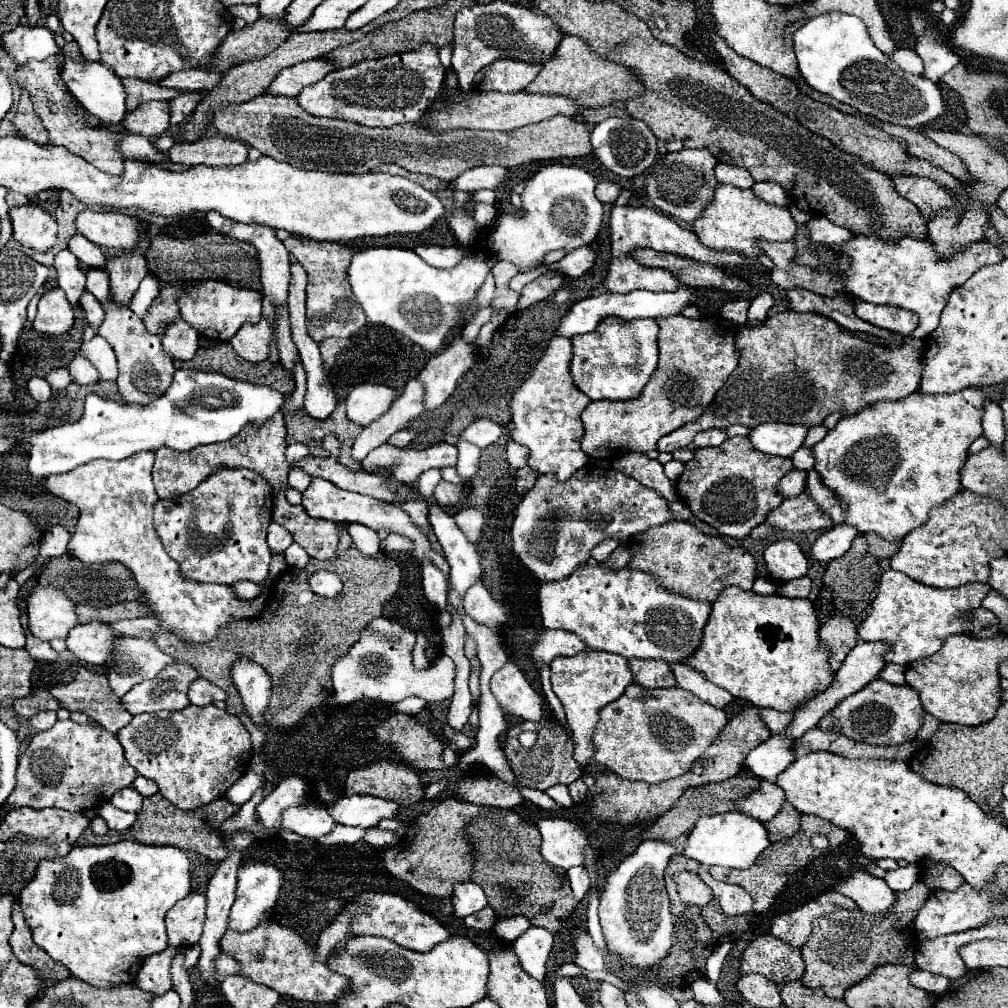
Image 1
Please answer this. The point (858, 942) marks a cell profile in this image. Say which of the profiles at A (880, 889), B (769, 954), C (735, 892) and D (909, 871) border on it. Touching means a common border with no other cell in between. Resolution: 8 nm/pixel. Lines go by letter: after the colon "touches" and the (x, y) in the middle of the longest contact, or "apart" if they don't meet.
A: touches (880, 915)
B: touches (804, 963)
C: apart
D: touches (909, 888)

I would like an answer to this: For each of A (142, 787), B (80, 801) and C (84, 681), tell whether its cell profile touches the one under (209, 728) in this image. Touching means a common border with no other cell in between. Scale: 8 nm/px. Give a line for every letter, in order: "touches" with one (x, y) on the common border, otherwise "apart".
A: touches (150, 780)
B: touches (124, 754)
C: touches (124, 725)

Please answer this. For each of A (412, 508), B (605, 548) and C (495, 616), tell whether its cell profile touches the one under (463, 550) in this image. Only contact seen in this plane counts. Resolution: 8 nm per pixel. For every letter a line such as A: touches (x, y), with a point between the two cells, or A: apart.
A: touches (428, 518)
B: apart
C: touches (465, 592)

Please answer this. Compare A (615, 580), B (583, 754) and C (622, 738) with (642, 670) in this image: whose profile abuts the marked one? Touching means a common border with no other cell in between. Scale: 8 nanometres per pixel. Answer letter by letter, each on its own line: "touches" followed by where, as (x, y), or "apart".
A: touches (650, 659)
B: touches (630, 670)
C: touches (653, 687)

